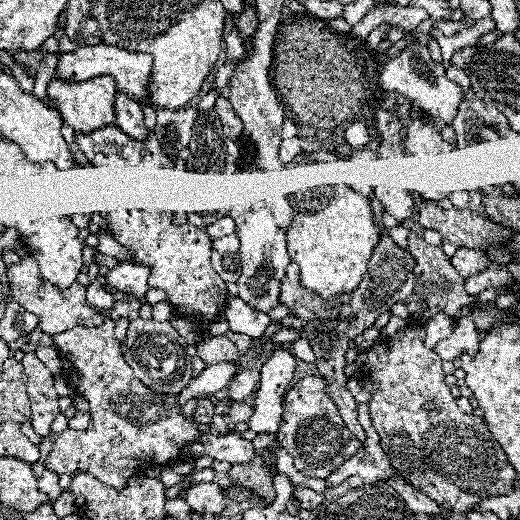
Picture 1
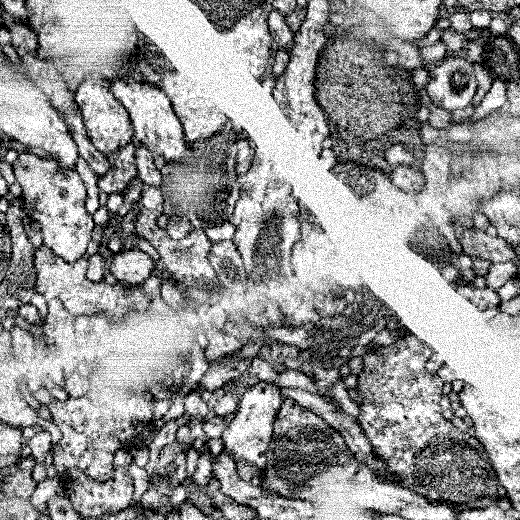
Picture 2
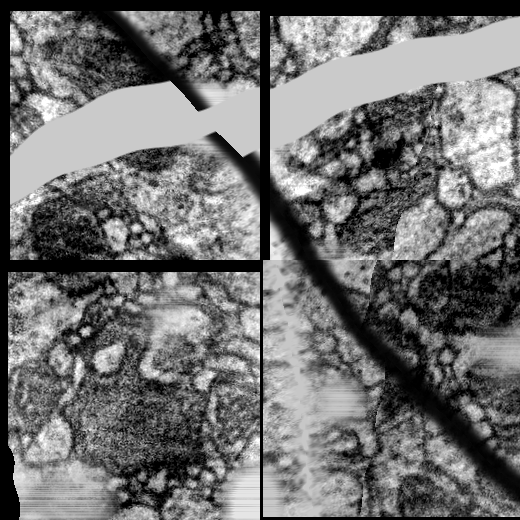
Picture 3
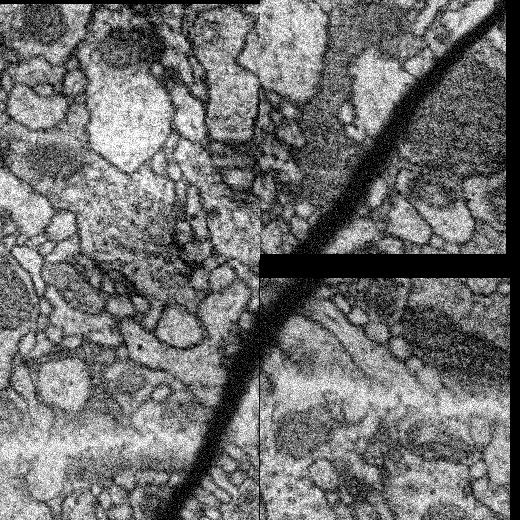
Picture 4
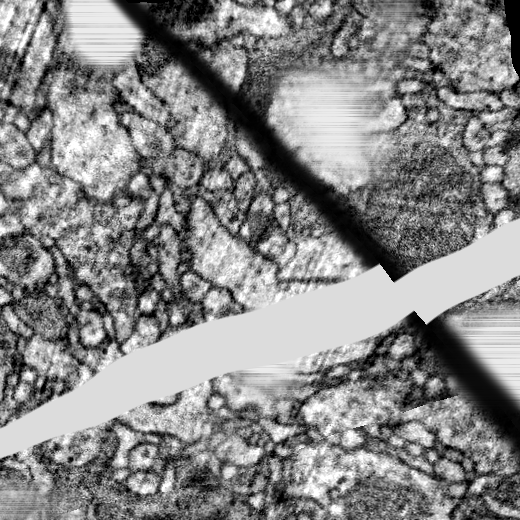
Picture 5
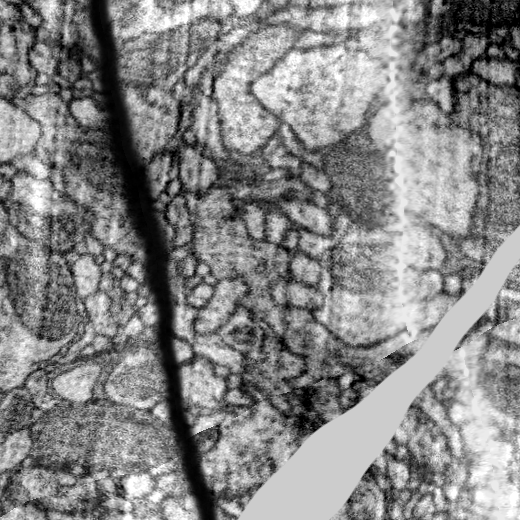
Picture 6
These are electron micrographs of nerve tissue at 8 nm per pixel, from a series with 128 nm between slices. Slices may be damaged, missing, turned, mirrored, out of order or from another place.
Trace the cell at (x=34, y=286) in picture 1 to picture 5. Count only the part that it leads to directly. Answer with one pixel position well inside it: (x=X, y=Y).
(x=183, y=420)

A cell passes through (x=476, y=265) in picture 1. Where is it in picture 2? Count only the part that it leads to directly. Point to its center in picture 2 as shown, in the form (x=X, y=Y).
(x=480, y=246)

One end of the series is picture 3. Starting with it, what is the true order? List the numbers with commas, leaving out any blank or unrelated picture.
3, 6, 4, 5, 2, 1

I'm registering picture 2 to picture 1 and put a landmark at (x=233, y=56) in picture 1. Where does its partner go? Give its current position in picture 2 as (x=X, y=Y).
(x=278, y=74)

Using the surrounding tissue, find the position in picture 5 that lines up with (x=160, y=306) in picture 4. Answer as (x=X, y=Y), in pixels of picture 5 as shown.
(x=128, y=324)

